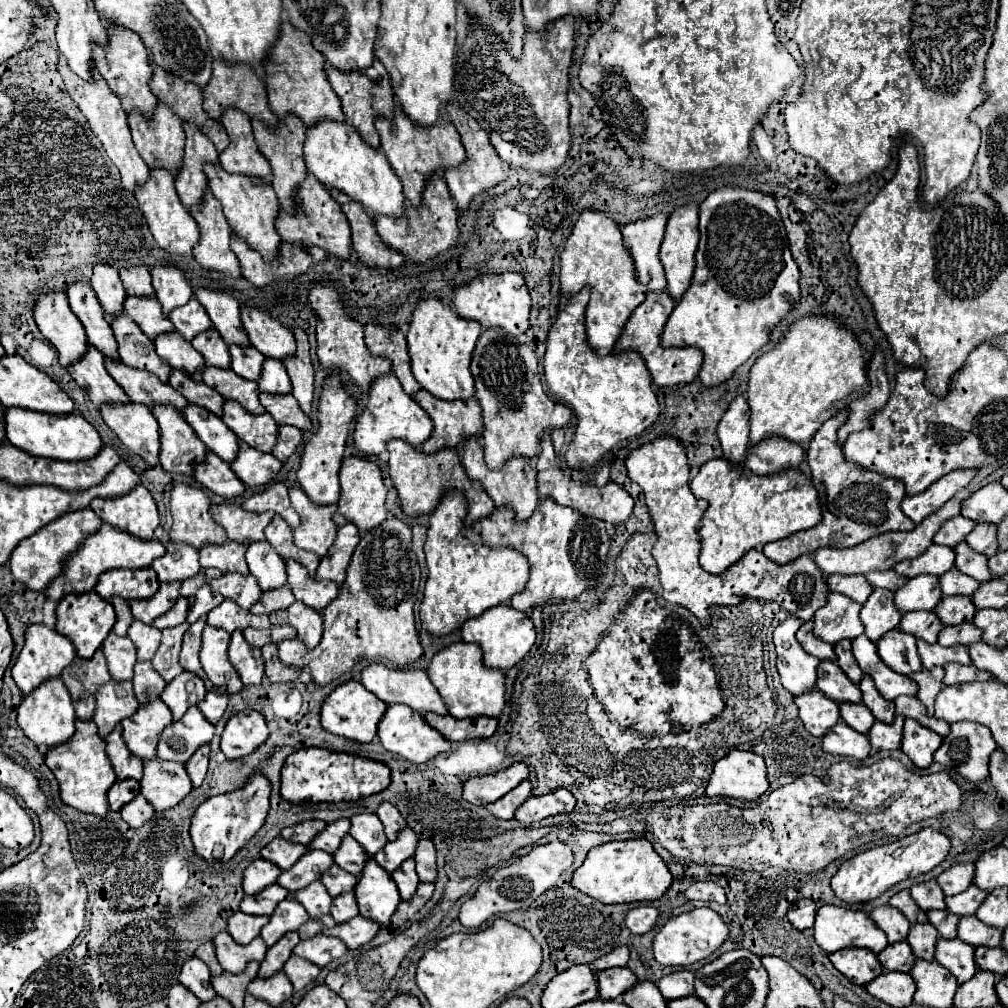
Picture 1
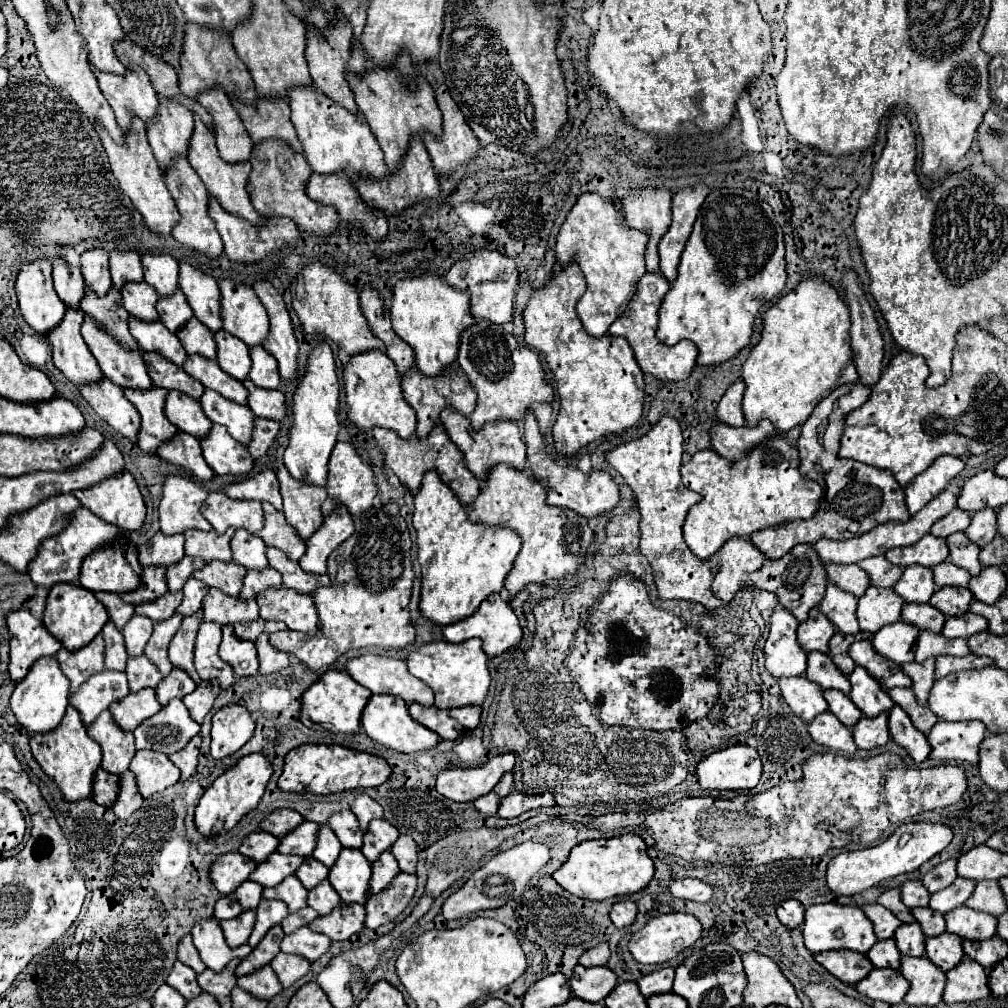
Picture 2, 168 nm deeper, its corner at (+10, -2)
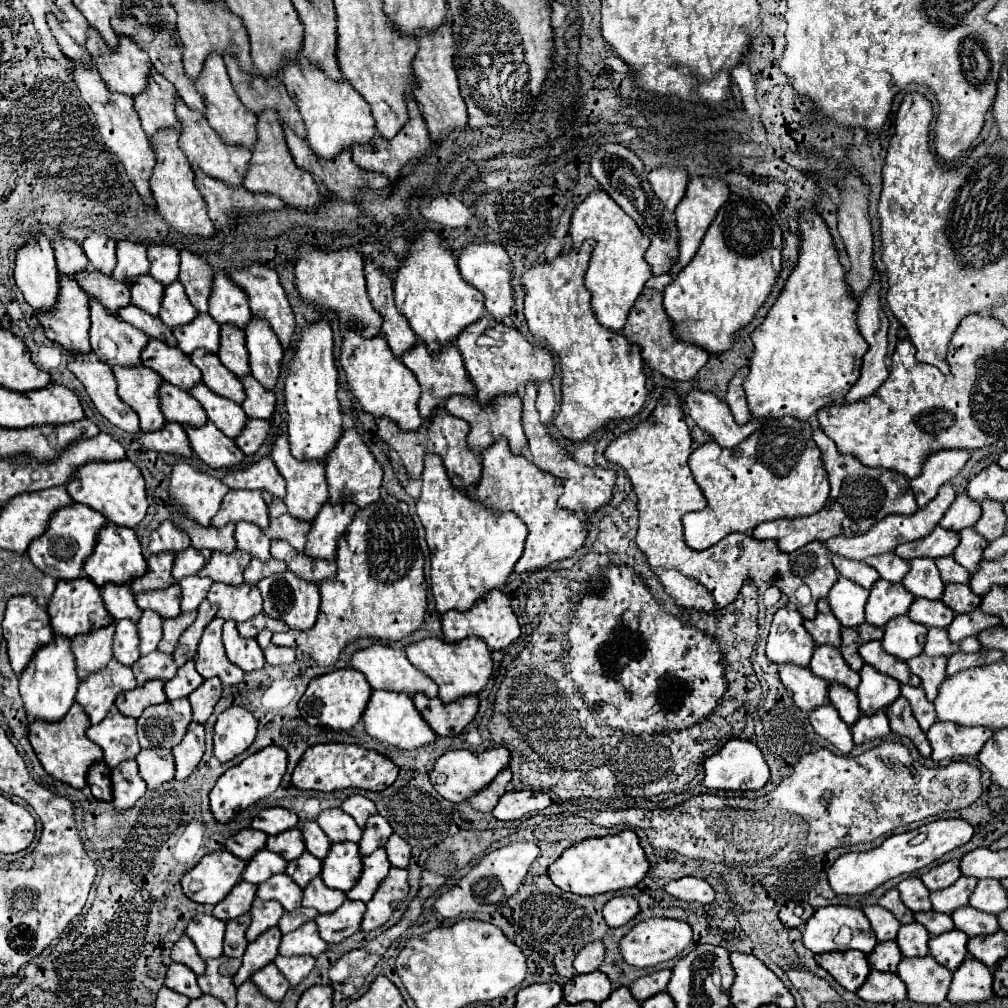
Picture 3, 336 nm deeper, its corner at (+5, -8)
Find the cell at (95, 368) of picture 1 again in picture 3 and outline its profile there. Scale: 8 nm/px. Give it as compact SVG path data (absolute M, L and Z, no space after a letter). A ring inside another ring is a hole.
M60 274L60 294L50 310L40 310L38 320L46 330L46 336L66 348L70 354L88 354L90 352L90 342L88 342L88 330L90 330L90 318L88 318L88 294L80 288L80 284L70 278Z

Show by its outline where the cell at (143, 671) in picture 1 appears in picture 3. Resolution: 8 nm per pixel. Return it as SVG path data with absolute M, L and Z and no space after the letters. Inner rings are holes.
M154 650L148 656L142 656L138 662L134 662L132 670L134 670L136 682L144 684L152 678L160 678L164 682L170 680L176 674L178 666L176 666L172 654L164 654L160 650Z

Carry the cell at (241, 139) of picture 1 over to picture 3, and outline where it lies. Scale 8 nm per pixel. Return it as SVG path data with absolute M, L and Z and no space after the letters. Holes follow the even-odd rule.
M216 52L208 54L208 60L204 62L200 76L196 78L196 90L206 104L208 124L224 138L224 142L226 144L242 144L242 146L252 148L256 142L256 114L252 110L248 110L236 96L236 92L230 84L228 72L226 72L226 64L222 60L222 54L216 54Z

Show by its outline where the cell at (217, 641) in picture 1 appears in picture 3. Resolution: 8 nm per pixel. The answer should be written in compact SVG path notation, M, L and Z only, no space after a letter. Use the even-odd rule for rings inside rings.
M214 618L206 626L196 650L196 670L202 674L202 678L218 676L224 686L232 686L244 678L244 670L240 670L226 658L220 634L222 624L224 618Z

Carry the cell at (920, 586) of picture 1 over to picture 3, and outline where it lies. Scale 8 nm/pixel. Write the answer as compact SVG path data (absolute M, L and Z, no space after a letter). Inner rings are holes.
M914 558L910 560L910 570L902 580L904 588L916 598L938 600L944 592L944 582L932 558Z

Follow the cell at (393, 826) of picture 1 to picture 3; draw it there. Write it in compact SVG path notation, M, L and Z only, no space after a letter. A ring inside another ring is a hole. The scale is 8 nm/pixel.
M350 794L350 796L342 802L340 808L342 808L344 812L348 812L348 814L356 820L356 824L358 824L360 828L364 828L364 822L368 820L368 816L376 814L374 802L368 800L368 798L364 798L364 796L360 796L360 794Z

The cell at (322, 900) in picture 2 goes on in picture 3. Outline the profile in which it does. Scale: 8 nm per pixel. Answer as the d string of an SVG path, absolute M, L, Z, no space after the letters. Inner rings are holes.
M320 876L312 878L308 886L302 890L302 906L316 908L320 914L336 910L344 900L346 900L346 894L324 886L324 880Z

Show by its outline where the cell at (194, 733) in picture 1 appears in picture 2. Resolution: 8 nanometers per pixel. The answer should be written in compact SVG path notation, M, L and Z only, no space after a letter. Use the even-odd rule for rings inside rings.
M171 700L155 716L135 728L135 746L167 756L179 752L187 742L197 736L201 726L189 716L187 706L181 700Z

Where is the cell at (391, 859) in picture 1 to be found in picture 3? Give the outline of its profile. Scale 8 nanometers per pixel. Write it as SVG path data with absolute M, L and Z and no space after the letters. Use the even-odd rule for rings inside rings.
M380 814L370 816L368 822L366 822L366 828L364 828L362 840L358 842L360 854L362 854L362 856L368 856L368 854L372 854L372 850L384 846L386 838L390 838L392 832L394 832L394 830L392 830L392 826L388 824L386 818L382 818Z

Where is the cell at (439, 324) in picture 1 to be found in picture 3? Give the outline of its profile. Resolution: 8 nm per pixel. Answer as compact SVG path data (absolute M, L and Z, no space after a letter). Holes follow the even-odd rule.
M424 230L414 240L408 258L398 268L398 276L394 280L394 300L396 308L408 318L412 330L426 344L432 356L436 356L444 344L454 342L454 338L484 312L482 292L462 280L456 256L442 246L440 236L432 230Z

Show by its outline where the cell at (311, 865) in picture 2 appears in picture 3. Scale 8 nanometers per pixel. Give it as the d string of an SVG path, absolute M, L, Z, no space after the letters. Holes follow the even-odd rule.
M304 852L300 858L288 862L288 866L286 866L284 872L286 872L300 888L304 888L312 878L320 876L320 866L322 866L322 862L320 862L318 858L314 858L312 854Z

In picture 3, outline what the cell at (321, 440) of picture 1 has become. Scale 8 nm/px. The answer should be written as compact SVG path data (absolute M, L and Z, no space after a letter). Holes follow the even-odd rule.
M322 318L306 326L294 350L296 352L288 364L288 376L284 380L290 450L296 460L324 462L326 454L334 448L336 440L342 434L342 414L336 398L338 370L332 354L332 328L328 320Z

